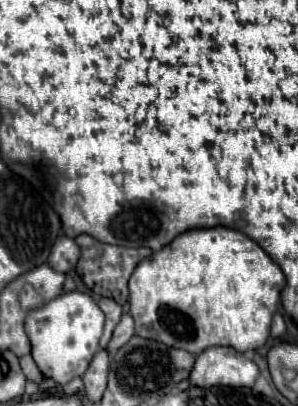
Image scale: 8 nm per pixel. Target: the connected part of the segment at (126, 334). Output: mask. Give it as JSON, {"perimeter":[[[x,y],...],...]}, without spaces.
{"perimeter":[[[123,315],[121,321],[117,323],[117,329],[113,331],[113,337],[111,337],[109,345],[107,345],[107,351],[109,351],[109,353],[115,353],[115,351],[121,349],[131,337],[133,337],[133,319],[131,319],[131,315]]]}

